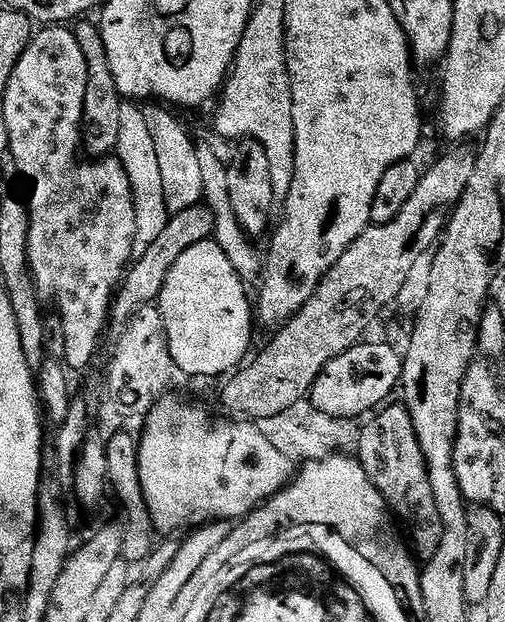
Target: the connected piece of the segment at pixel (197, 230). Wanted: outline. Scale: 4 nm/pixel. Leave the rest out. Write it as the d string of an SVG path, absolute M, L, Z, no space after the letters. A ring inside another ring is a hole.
M206 203L193 205L188 207L188 211L180 211L171 216L170 222L164 227L164 232L160 234L160 239L141 254L140 261L133 262L132 268L125 274L117 290L116 300L112 306L112 333L114 329L115 338L119 339L124 335L130 321L142 308L153 306L157 302L168 279L168 271L172 271L172 263L176 263L176 259L180 259L180 255L184 255L188 247L196 247L196 243L211 240L215 233L214 213Z

